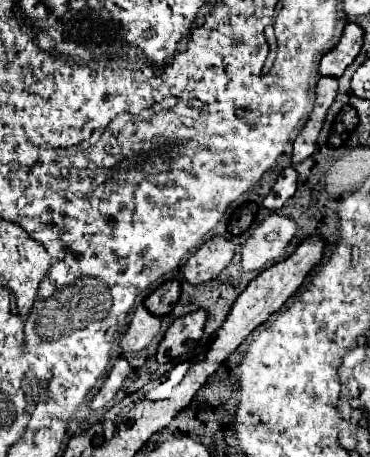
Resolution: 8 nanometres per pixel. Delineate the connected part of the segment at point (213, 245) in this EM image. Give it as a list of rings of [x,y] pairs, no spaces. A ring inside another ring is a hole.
[[[217,235],[205,241],[203,247],[197,249],[189,257],[189,261],[183,267],[183,275],[191,285],[199,285],[199,281],[215,279],[233,259],[235,255],[235,243]]]

